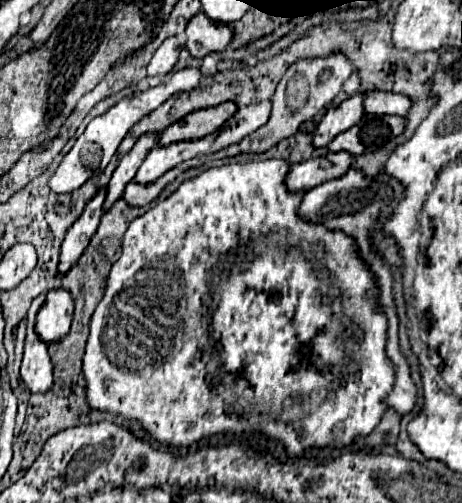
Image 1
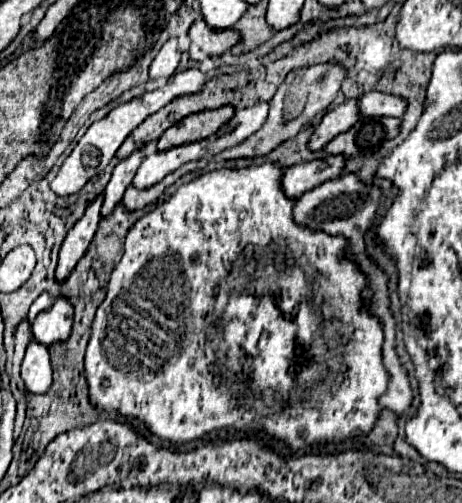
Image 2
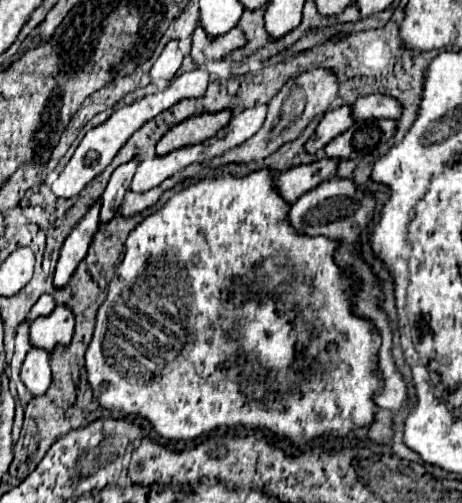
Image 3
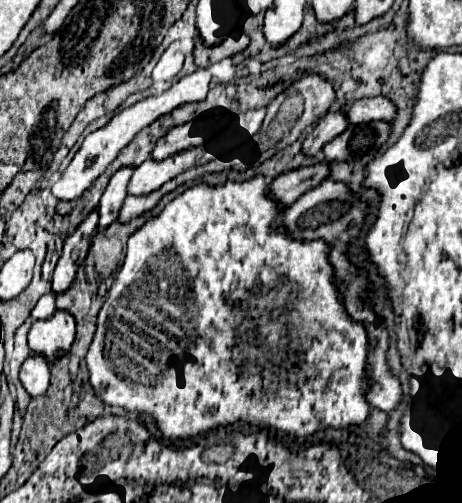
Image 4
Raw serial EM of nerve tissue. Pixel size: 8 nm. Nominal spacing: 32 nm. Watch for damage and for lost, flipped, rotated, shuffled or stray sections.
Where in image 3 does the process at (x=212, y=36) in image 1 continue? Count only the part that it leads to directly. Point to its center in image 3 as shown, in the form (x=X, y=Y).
(x=204, y=50)

